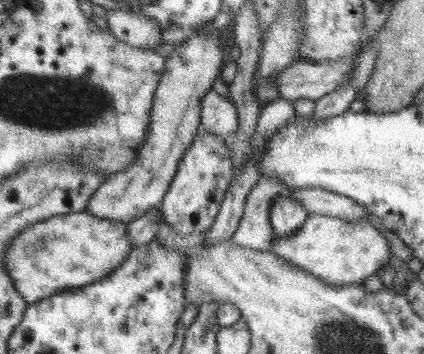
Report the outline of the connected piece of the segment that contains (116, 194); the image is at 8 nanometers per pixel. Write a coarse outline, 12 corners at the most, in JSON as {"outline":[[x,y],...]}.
{"outline":[[208,23],[166,56],[134,162],[86,211],[129,223],[158,206],[199,133],[223,57]]}

